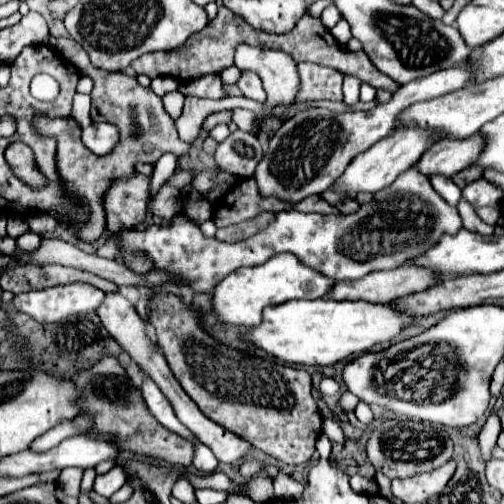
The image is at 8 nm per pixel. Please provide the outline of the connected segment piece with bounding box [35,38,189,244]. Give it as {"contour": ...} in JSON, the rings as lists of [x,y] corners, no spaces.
{"contour":[[[57,38],[57,50],[79,70],[85,72],[93,80],[91,90],[91,120],[93,122],[111,122],[119,128],[119,144],[111,154],[95,156],[81,143],[81,127],[72,118],[47,120],[45,116],[35,118],[35,126],[42,136],[55,137],[57,141],[56,165],[59,178],[63,178],[65,194],[77,202],[85,202],[91,206],[91,218],[87,222],[61,222],[61,226],[73,230],[75,238],[87,244],[97,242],[105,232],[105,214],[103,214],[103,194],[111,188],[113,182],[123,178],[133,178],[137,174],[137,162],[157,162],[163,152],[175,152],[183,156],[189,150],[189,144],[179,140],[177,130],[173,126],[171,116],[165,112],[161,98],[151,90],[143,88],[135,76],[127,76],[123,72],[105,72],[95,68],[89,60],[89,54],[73,40],[73,38]]]}

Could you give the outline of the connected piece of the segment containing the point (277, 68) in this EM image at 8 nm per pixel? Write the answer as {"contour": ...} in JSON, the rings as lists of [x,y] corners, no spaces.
{"contour":[[[241,44],[235,52],[235,66],[239,70],[251,70],[261,78],[267,92],[267,114],[271,114],[277,106],[295,104],[295,94],[299,90],[299,74],[295,70],[297,62],[289,54]]]}

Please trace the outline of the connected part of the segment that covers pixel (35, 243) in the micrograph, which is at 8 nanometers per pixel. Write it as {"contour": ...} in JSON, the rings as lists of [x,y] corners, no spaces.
{"contour":[[[25,232],[23,236],[17,238],[17,252],[19,254],[29,254],[29,252],[35,252],[39,248],[39,244],[43,242],[43,236],[41,234],[35,234],[35,232]]]}

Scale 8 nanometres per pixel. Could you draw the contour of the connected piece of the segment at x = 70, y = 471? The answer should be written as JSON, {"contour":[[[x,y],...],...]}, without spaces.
{"contour":[[[65,468],[59,476],[59,484],[63,490],[67,490],[69,496],[79,496],[81,476],[83,476],[83,468]]]}

